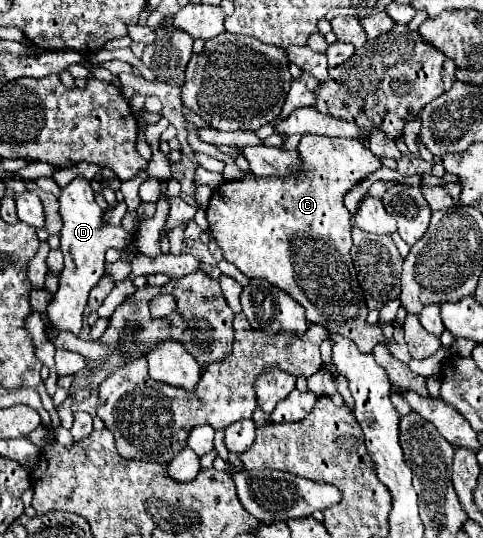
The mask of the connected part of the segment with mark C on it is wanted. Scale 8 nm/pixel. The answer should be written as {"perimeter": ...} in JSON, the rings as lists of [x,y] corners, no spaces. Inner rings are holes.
{"perimeter":[[[301,137],[297,147],[301,165],[287,177],[257,179],[245,175],[245,179],[225,181],[213,189],[207,221],[209,231],[223,257],[233,263],[241,273],[251,277],[265,277],[271,285],[289,293],[307,311],[307,321],[323,325],[329,333],[341,333],[357,343],[359,351],[371,353],[383,337],[381,327],[367,325],[367,305],[363,301],[363,289],[359,289],[357,273],[351,261],[351,215],[343,205],[345,193],[363,181],[369,173],[381,167],[381,159],[375,157],[361,141],[345,137]]]}

